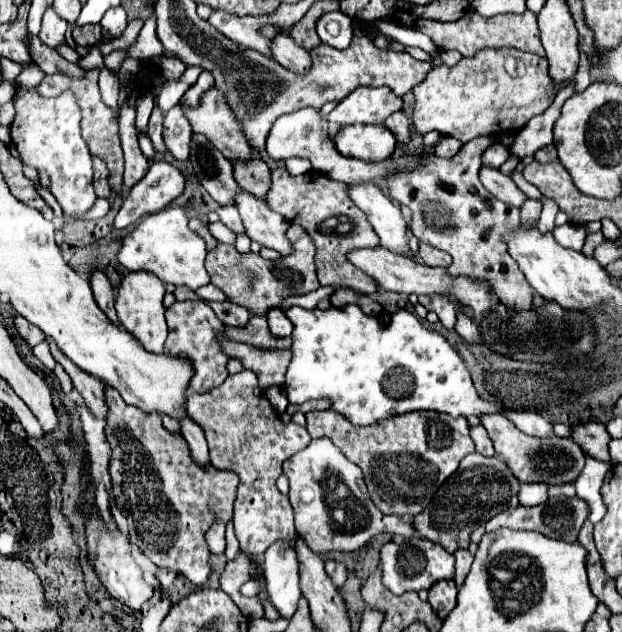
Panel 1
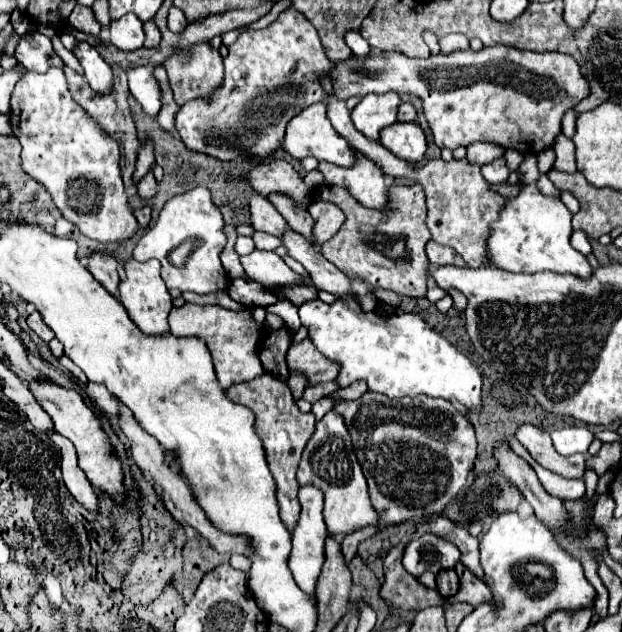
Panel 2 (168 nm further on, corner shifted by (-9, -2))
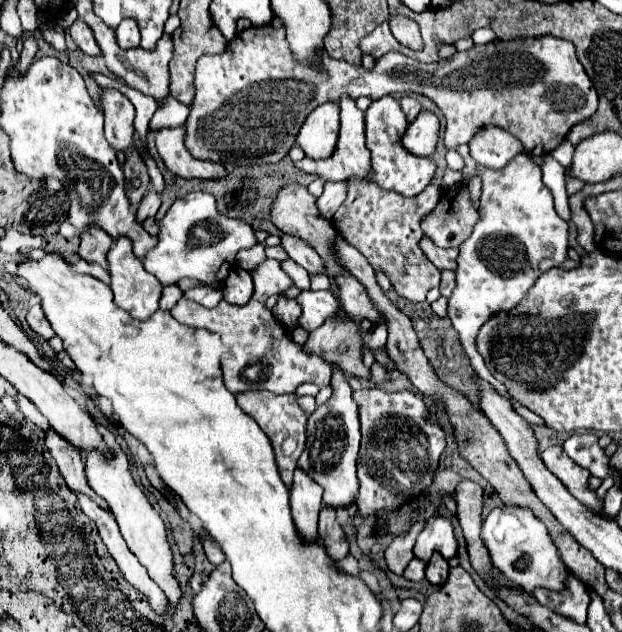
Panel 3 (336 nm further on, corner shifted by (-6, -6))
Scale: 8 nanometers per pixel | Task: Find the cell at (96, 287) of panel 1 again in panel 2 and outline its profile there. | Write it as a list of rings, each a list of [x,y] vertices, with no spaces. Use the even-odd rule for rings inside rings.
[[[94,252],[88,256],[88,270],[112,296],[118,296],[118,268],[120,264],[106,252]]]

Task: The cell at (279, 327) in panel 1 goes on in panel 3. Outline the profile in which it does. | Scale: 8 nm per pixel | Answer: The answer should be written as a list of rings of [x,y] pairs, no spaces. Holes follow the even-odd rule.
[[[233,266],[229,276],[225,278],[223,286],[221,286],[221,292],[223,292],[223,298],[231,304],[247,304],[249,298],[253,296],[253,278],[251,278],[251,272],[239,268],[239,266]]]

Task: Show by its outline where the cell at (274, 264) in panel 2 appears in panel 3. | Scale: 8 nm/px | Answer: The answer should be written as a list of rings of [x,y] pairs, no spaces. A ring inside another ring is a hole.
[[[265,260],[252,273],[252,278],[254,294],[245,306],[235,306],[221,300],[217,308],[205,308],[193,300],[181,298],[177,306],[171,310],[171,314],[187,326],[207,328],[221,334],[225,344],[225,352],[221,356],[223,380],[233,394],[247,390],[271,390],[275,394],[287,394],[287,392],[295,392],[297,386],[305,382],[313,382],[317,386],[329,386],[331,366],[325,364],[321,356],[303,352],[303,348],[287,336],[285,326],[279,324],[271,314],[271,310],[265,306],[269,296],[293,286],[291,278],[281,270],[281,262]]]

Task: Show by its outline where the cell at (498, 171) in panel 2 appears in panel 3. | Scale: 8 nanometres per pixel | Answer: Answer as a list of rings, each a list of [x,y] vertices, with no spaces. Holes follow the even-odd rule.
[[[497,126],[481,128],[481,132],[477,132],[473,140],[469,140],[469,154],[477,162],[495,170],[503,168],[509,160],[523,152],[523,144],[513,134]]]

